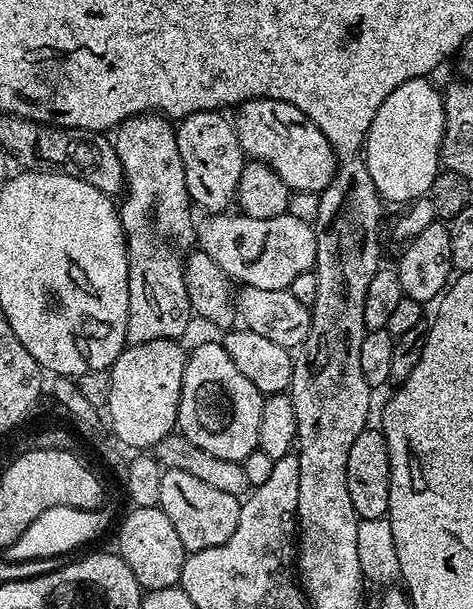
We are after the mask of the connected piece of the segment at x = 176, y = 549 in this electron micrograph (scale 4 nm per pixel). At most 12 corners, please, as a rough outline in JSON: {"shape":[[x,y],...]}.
{"shape":[[157,506],[132,507],[118,556],[141,590],[179,586],[186,550]]}

